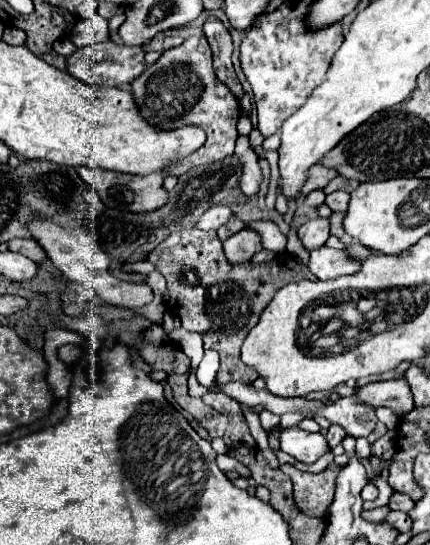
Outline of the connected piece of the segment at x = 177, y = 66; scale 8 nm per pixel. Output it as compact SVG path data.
M204 35L190 37L180 47L164 51L154 65L150 65L140 77L132 81L132 93L142 117L148 123L160 129L198 125L208 135L204 147L170 167L172 175L184 175L196 165L216 163L234 153L234 145L238 139L236 121L240 117L240 105L238 99L232 97L228 87L224 87L224 83L216 79L216 73L212 69L212 51Z

